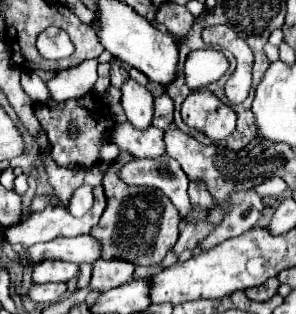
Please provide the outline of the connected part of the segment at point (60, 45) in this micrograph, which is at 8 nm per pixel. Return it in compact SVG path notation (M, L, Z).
M50 26L38 36L38 52L48 60L62 60L68 58L74 52L74 48L68 32Z

